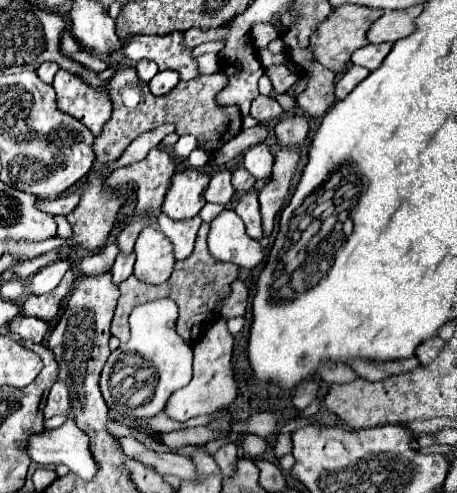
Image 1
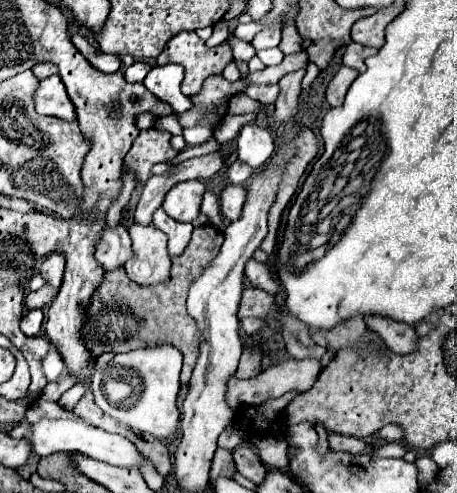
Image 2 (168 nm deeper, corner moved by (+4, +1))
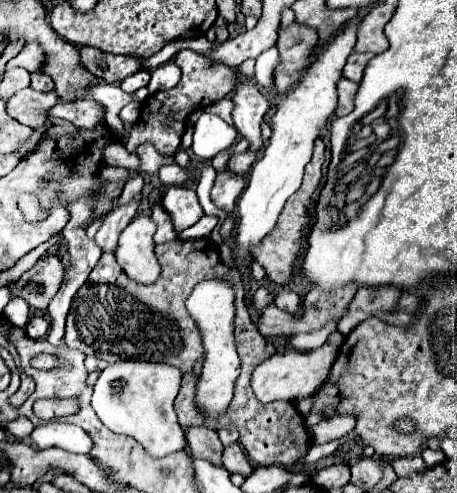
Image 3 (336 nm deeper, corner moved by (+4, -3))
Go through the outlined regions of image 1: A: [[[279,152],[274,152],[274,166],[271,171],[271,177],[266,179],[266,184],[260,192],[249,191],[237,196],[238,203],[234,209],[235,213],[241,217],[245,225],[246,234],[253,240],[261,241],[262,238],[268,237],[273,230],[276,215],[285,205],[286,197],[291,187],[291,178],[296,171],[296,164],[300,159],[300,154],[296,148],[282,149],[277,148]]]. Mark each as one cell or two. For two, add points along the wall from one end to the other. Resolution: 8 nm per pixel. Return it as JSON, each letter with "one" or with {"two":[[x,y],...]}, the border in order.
{"A":{"two":[[258,192],[257,200],[262,230],[265,236]]}}

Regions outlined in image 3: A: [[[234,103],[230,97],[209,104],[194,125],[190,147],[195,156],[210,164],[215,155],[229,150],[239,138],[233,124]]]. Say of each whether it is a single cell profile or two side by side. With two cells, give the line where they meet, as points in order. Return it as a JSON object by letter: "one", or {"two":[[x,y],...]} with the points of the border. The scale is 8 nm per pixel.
{"A":{"two":[[205,109],[218,114],[233,126]]}}

